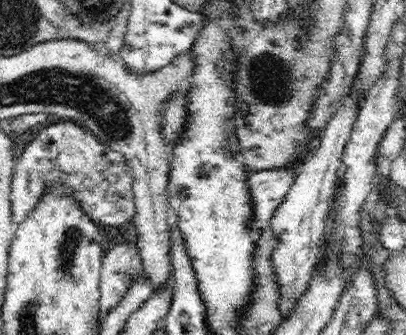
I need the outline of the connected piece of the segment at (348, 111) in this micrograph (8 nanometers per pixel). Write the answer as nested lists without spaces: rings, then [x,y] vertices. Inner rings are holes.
[[[354,86],[349,88],[349,93],[344,96],[340,106],[327,122],[325,128],[321,130],[318,136],[318,142],[313,154],[310,154],[298,168],[296,168],[296,178],[286,193],[280,206],[276,208],[270,222],[260,231],[270,227],[276,235],[276,248],[272,251],[272,265],[276,271],[276,281],[280,289],[280,298],[278,298],[278,309],[285,319],[293,312],[295,304],[299,298],[306,292],[308,283],[311,280],[311,274],[319,262],[320,240],[324,237],[328,214],[335,204],[336,182],[338,174],[342,169],[342,156],[344,147],[353,131],[356,116],[358,116],[359,103],[362,98],[354,91]]]

